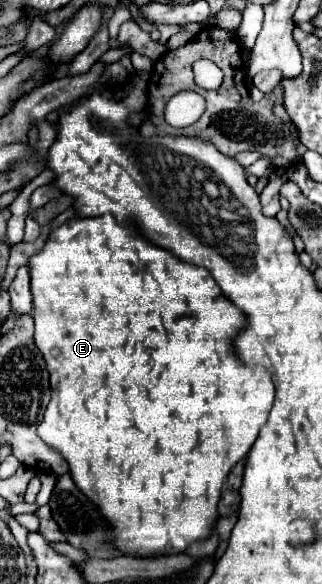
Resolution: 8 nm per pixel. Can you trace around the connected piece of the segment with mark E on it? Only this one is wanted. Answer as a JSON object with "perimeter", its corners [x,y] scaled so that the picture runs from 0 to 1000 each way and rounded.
{"perimeter":[[[351,370],[264,373],[202,380],[177,394],[165,394],[121,435],[102,435],[90,445],[96,466],[96,503],[102,503],[102,548],[109,548],[109,589],[127,599],[146,634],[158,640],[158,688],[140,702],[140,716],[115,733],[127,753],[165,764],[214,795],[214,812],[227,825],[326,887],[339,901],[339,932],[370,945],[413,955],[494,955],[537,952],[575,945],[599,928],[643,925],[674,894],[674,860],[686,846],[686,832],[711,812],[711,805],[761,784],[773,767],[786,764],[804,733],[829,723],[829,709],[848,692],[854,664],[842,654],[842,640],[811,630],[767,630],[724,610],[724,575],[761,555],[761,541],[736,531],[680,497],[649,462],[624,455],[593,455],[562,449],[531,432],[475,421],[425,397],[413,387],[388,390],[382,384],[357,384]]]}

